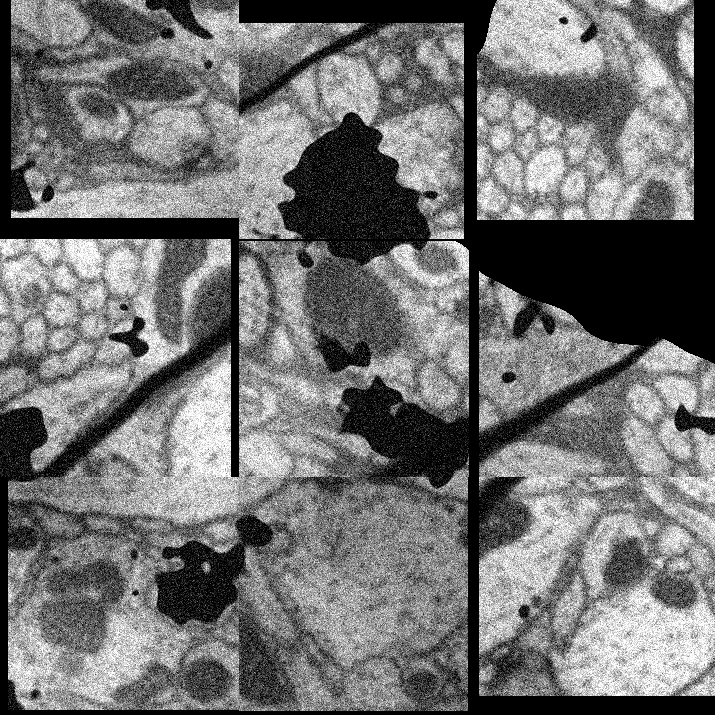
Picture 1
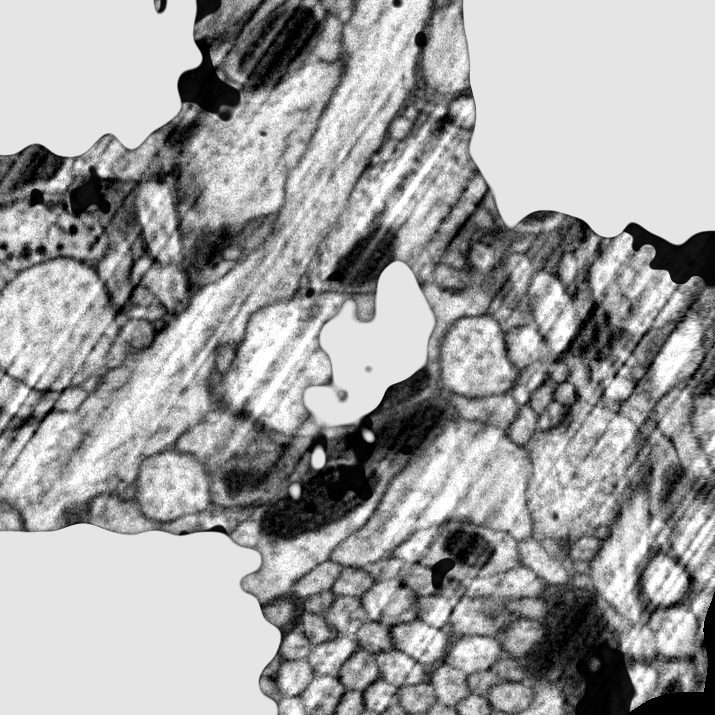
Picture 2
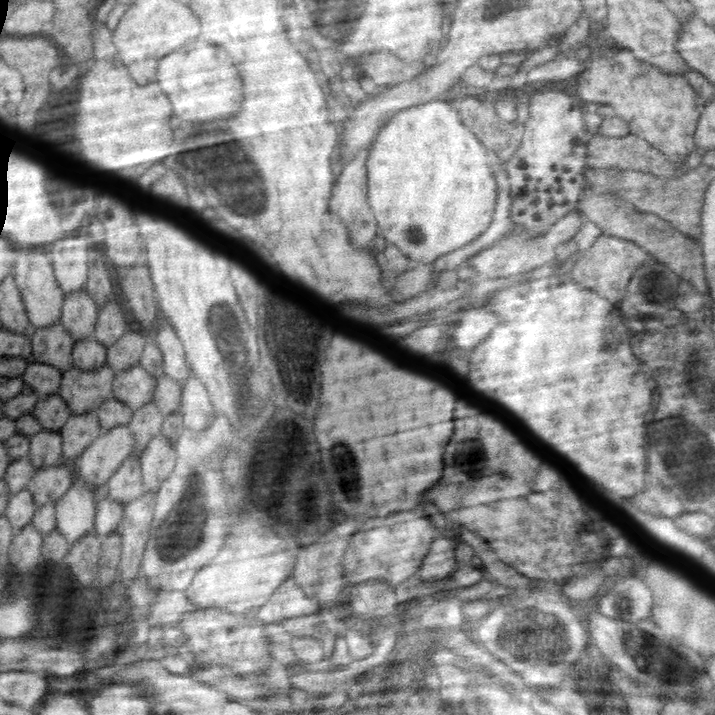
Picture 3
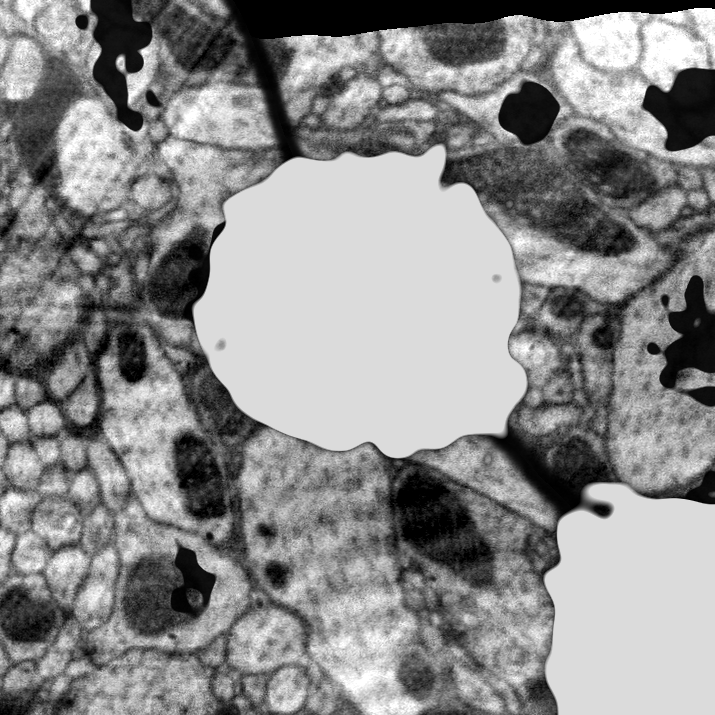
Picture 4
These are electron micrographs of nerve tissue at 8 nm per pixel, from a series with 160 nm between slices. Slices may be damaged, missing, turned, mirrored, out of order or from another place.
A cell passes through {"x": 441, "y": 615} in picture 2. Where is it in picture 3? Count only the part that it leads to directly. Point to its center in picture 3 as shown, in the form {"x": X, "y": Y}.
{"x": 126, "y": 485}

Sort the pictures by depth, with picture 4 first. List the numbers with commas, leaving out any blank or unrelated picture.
4, 2, 3, 1

